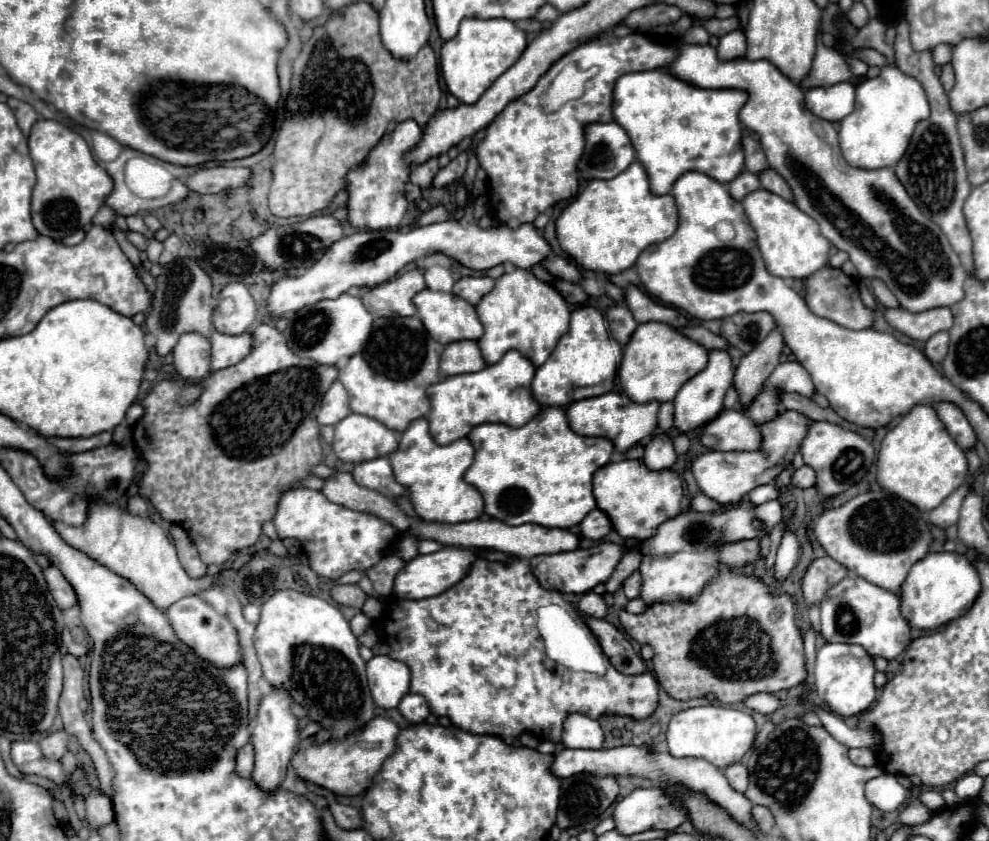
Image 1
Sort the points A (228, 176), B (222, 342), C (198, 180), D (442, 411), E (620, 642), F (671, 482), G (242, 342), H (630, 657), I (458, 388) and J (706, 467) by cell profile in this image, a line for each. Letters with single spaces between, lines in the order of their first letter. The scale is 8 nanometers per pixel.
A C
B G
D I
E H
F
J

